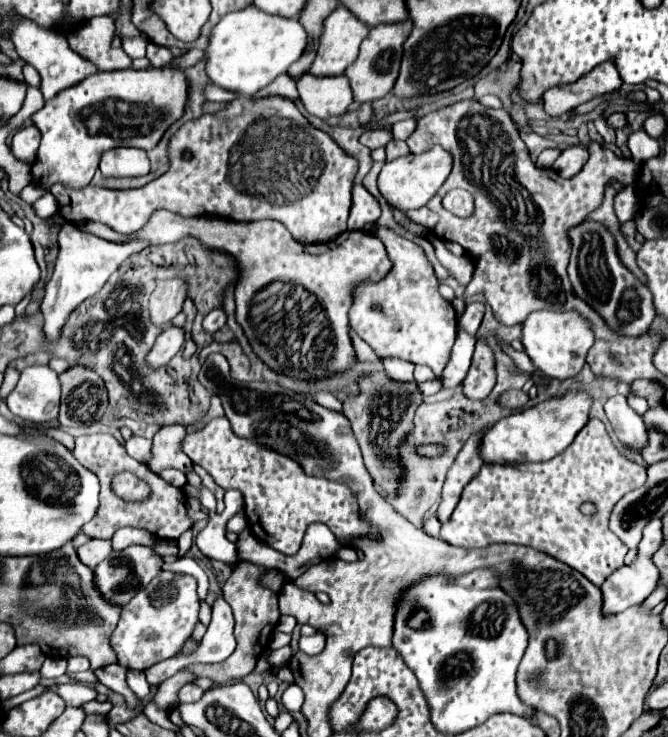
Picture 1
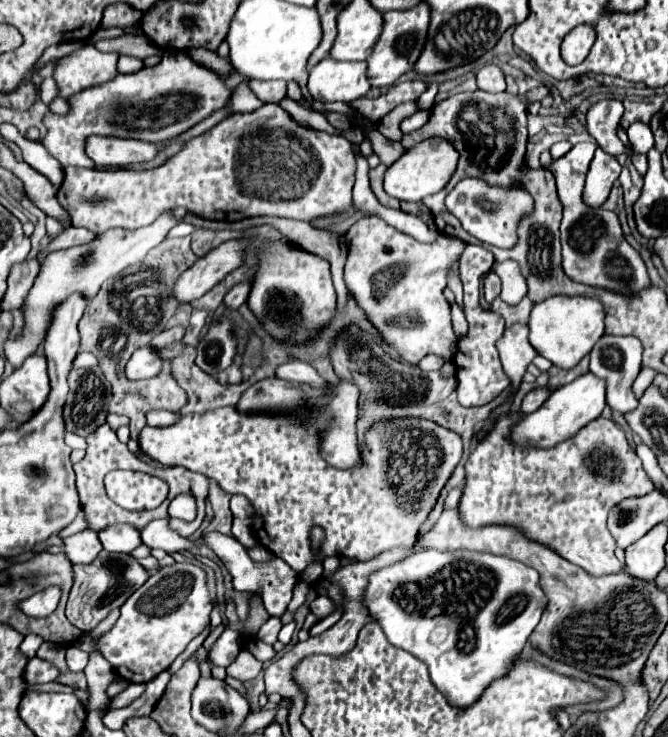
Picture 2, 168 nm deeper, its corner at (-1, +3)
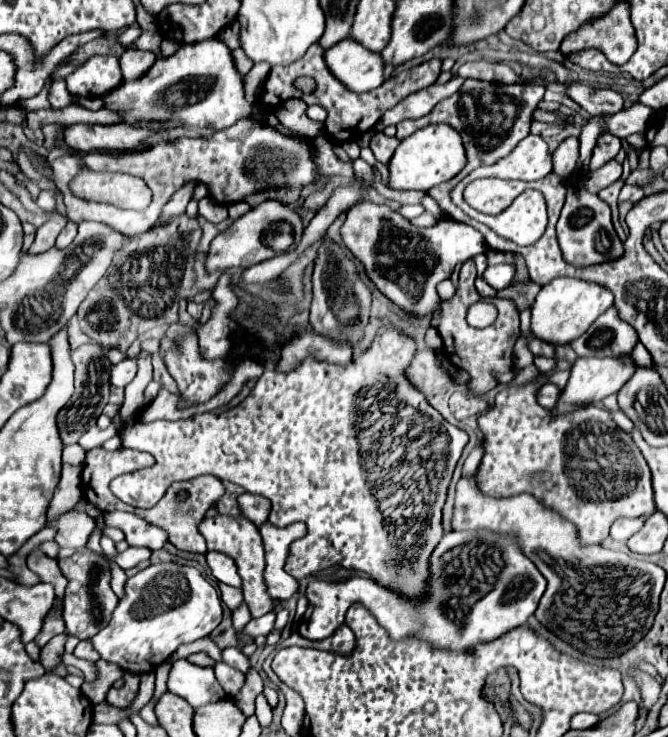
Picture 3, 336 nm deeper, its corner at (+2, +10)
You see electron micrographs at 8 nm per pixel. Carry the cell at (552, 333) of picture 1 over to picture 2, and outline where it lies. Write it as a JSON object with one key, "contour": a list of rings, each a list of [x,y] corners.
{"contour":[[[553,296],[541,304],[535,304],[529,316],[529,342],[531,346],[555,366],[563,370],[575,368],[595,346],[603,334],[605,312],[601,302],[583,296]]]}

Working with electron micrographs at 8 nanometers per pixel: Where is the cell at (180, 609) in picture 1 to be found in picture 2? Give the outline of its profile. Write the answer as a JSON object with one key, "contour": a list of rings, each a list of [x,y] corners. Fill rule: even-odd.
{"contour":[[[173,564],[159,568],[139,590],[121,606],[117,624],[97,642],[89,634],[81,636],[77,646],[91,652],[95,646],[119,676],[129,682],[149,682],[187,648],[187,644],[209,624],[211,602],[205,584],[205,572],[193,564]],[[203,594],[203,596],[201,596]],[[201,626],[201,632],[199,632]]]}

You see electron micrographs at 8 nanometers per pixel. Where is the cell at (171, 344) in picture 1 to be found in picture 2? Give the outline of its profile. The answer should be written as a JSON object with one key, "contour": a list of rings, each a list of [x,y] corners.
{"contour":[[[143,346],[143,348],[135,350],[131,360],[127,362],[125,372],[131,380],[141,380],[141,378],[157,376],[161,372],[161,366],[163,366],[161,352],[153,346]]]}

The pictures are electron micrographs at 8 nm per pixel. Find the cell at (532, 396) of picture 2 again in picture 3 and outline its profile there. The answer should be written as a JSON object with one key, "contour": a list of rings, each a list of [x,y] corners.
{"contour":[[[546,383],[540,391],[538,391],[538,403],[546,409],[556,409],[556,403],[558,403],[558,397],[560,397],[562,389],[552,385],[552,383]]]}

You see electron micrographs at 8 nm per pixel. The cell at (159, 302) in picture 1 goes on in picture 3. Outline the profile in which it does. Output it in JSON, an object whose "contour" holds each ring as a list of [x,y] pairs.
{"contour":[[[266,199],[264,203],[260,203],[258,207],[254,207],[252,211],[248,211],[246,215],[242,215],[240,219],[236,219],[226,231],[222,231],[210,245],[210,253],[206,257],[206,269],[208,271],[226,271],[230,267],[252,267],[256,263],[262,263],[270,257],[274,257],[276,253],[264,245],[264,233],[268,227],[272,227],[274,223],[287,222],[292,226],[294,234],[294,245],[295,248],[301,240],[301,235],[304,230],[304,226],[301,222],[299,215],[288,207],[288,203],[282,203],[278,199]]]}

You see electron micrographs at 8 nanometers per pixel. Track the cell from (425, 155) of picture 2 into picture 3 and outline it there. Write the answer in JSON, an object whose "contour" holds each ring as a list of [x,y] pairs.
{"contour":[[[434,123],[428,125],[416,133],[412,133],[410,137],[406,137],[388,169],[390,169],[390,187],[392,189],[416,189],[416,191],[428,191],[432,187],[436,187],[438,183],[450,181],[452,177],[456,177],[466,165],[466,149],[462,145],[462,137],[460,133],[454,131],[454,127],[446,125],[446,123]]]}

